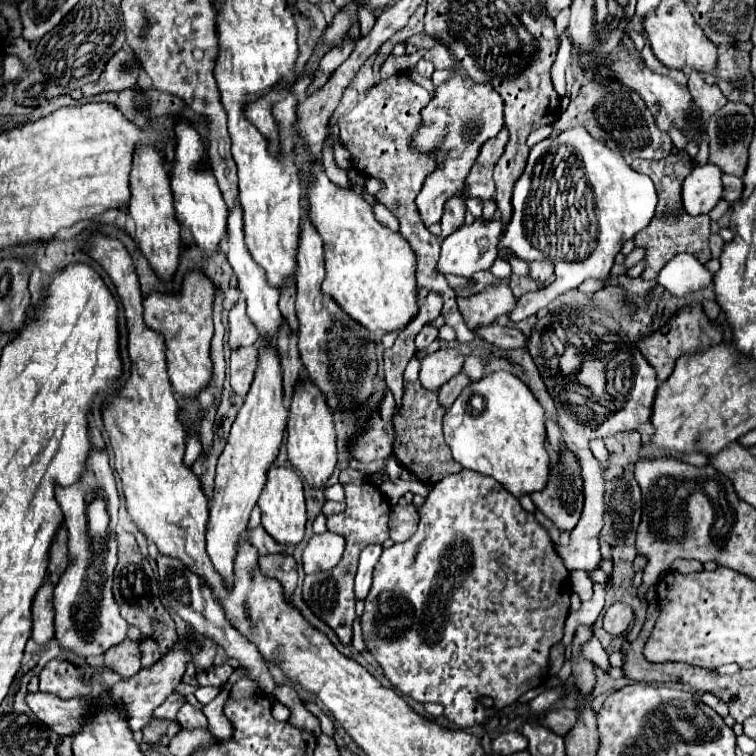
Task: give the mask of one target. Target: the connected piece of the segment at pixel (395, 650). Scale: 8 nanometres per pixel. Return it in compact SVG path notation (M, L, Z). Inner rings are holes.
M460 471L456 475L448 475L440 483L432 487L426 503L418 507L420 525L416 535L406 543L394 543L390 549L382 551L382 557L374 569L374 581L370 593L366 597L366 609L362 613L362 629L364 629L364 643L366 649L374 655L378 665L384 671L384 677L404 695L418 703L440 703L444 705L444 717L460 729L468 729L474 725L484 723L488 717L500 713L504 707L518 701L528 689L536 689L548 681L548 653L554 643L562 639L564 621L570 611L570 571L564 567L562 559L558 557L552 539L548 537L546 529L538 525L532 513L524 513L522 505L510 491L506 491L498 481L492 477L474 473L474 471ZM480 697L490 697L492 707L484 707L478 703Z

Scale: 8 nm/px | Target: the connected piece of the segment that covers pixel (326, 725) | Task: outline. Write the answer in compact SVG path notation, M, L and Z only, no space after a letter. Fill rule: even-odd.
M305 703L306 708L318 717L321 725L321 730L324 734L328 736L334 736L335 728L333 720L329 715L327 715L322 709L320 709L316 704L313 703Z

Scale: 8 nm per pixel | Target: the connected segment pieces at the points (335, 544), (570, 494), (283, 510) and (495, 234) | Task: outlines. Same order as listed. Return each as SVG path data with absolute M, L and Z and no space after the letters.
M322 533L322 535L312 535L308 541L308 547L302 555L304 561L304 571L306 573L320 573L320 571L332 571L342 555L344 555L344 545L346 541L342 535L336 533Z
M560 443L560 461L556 465L550 467L550 477L548 477L548 483L542 491L536 491L532 493L532 501L536 505L536 509L540 509L558 529L562 531L572 531L580 519L580 513L582 513L582 469L580 469L580 463L578 463L578 457L566 447L566 443Z
M270 467L268 471L268 483L262 489L262 495L258 499L258 505L262 509L262 527L282 545L294 547L304 539L306 533L306 501L304 501L304 489L302 481L296 475L294 469L288 467Z
M476 219L472 225L464 225L458 231L454 231L452 235L448 235L442 241L442 253L438 259L438 267L436 271L440 275L458 275L458 277L472 277L478 271L486 271L492 267L492 263L498 257L496 251L496 243L502 235L502 223L498 219L492 219L488 223L484 223L482 219Z

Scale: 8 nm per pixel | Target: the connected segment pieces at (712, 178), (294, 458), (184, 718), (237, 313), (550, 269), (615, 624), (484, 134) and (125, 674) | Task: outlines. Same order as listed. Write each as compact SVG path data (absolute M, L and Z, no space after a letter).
M714 163L696 165L694 171L684 179L682 185L682 203L690 215L710 213L710 209L722 197L722 181L720 167Z
M306 381L304 385L298 385L292 397L290 405L290 417L288 417L288 459L294 465L296 471L300 471L310 487L324 489L328 477L334 473L334 467L338 463L336 453L336 431L332 413L326 407L324 395L312 385L312 381Z
M186 703L178 715L176 715L178 723L182 725L182 729L208 729L208 721L204 717L202 711L198 711L196 707L192 707L190 703Z
M240 299L228 315L228 325L230 325L230 347L238 349L238 347L250 347L256 343L258 333L256 327L252 325L252 321L246 315L246 303L244 299Z
M550 260L546 261L535 261L529 264L530 267L530 277L531 275L539 275L539 281L545 281L546 277L550 279L554 274L554 266Z
M618 601L618 603L614 603L614 605L606 611L606 615L604 615L604 629L606 629L608 633L612 633L612 635L622 635L622 633L628 631L630 623L634 621L634 617L636 617L636 615L634 615L632 605Z
M456 73L448 83L436 89L432 101L426 105L426 109L422 109L422 129L414 135L414 147L422 153L436 149L438 161L436 171L428 175L422 191L416 197L424 227L440 221L446 199L450 199L452 195L460 195L464 179L478 157L480 145L498 135L502 127L502 99L490 83L474 83L470 77Z
M124 639L122 643L110 647L104 653L104 663L108 667L114 667L116 673L122 679L128 679L128 677L136 675L140 671L140 649L138 649L138 643L130 641L130 639Z

